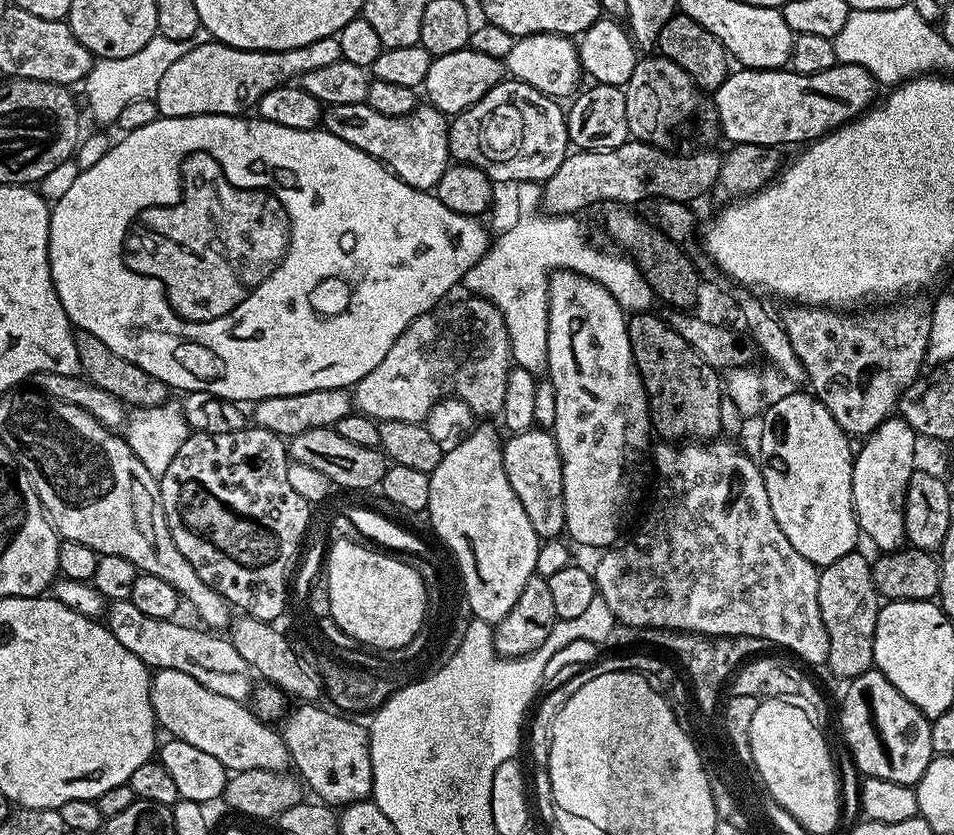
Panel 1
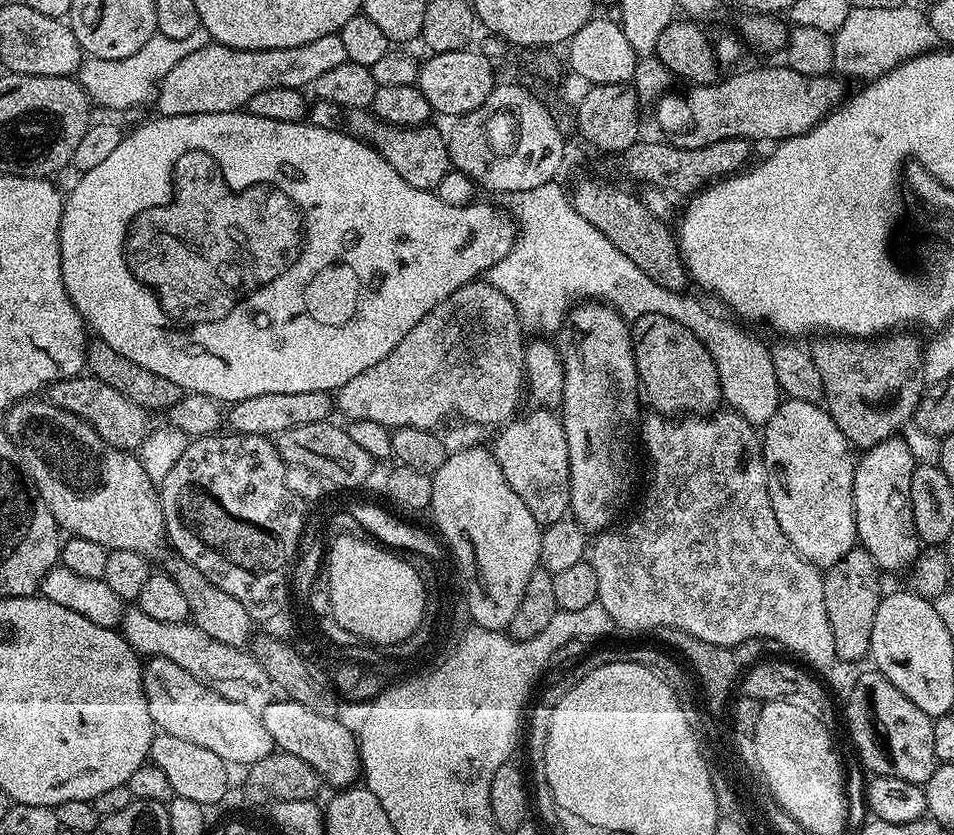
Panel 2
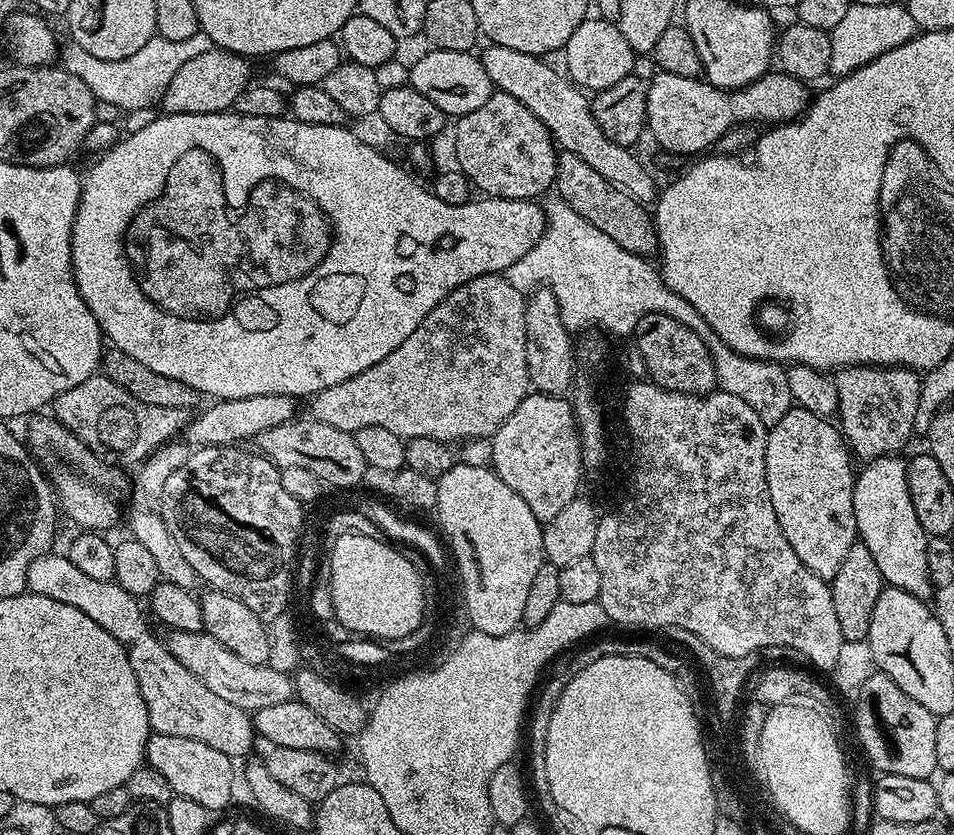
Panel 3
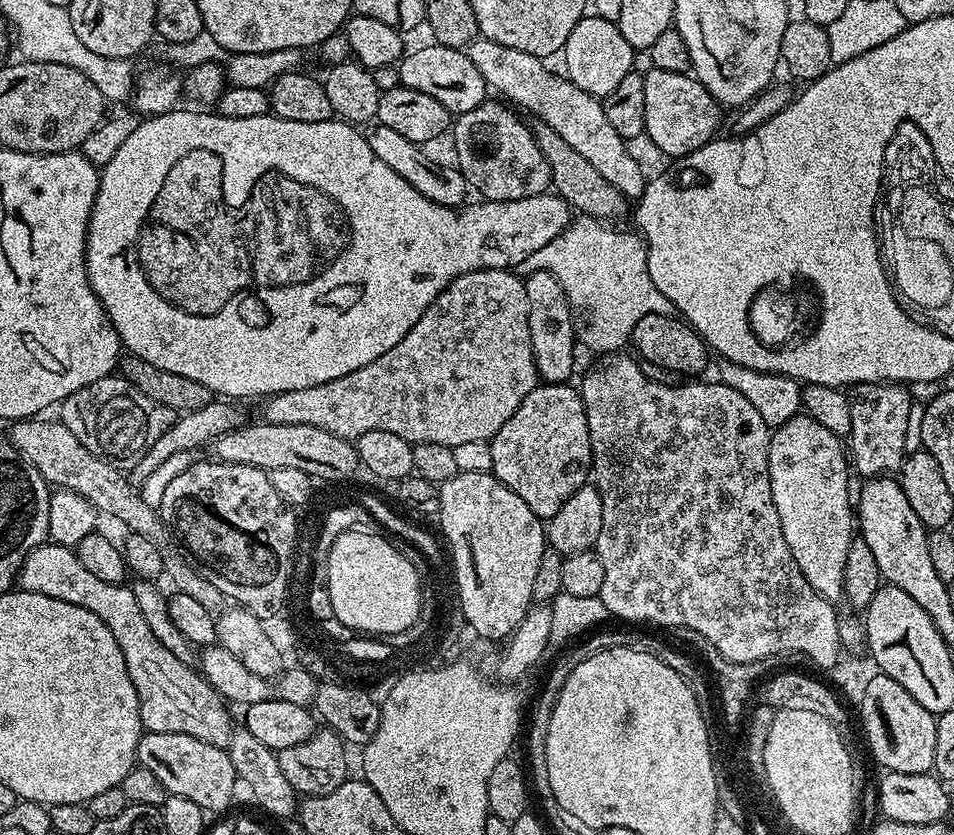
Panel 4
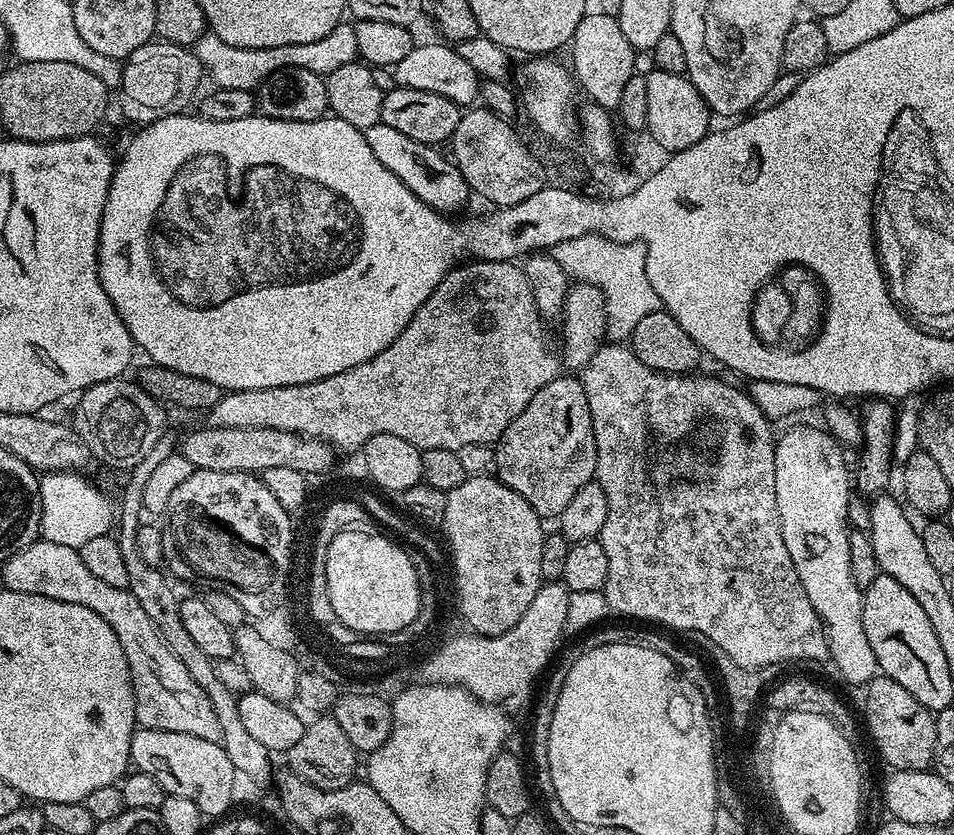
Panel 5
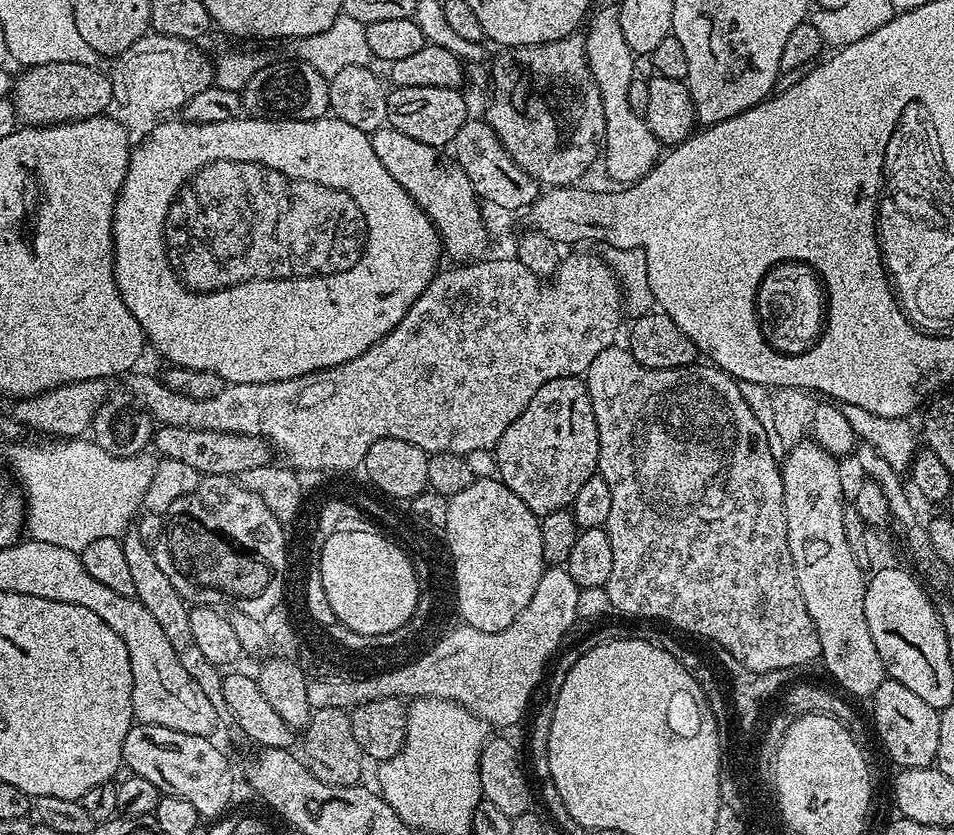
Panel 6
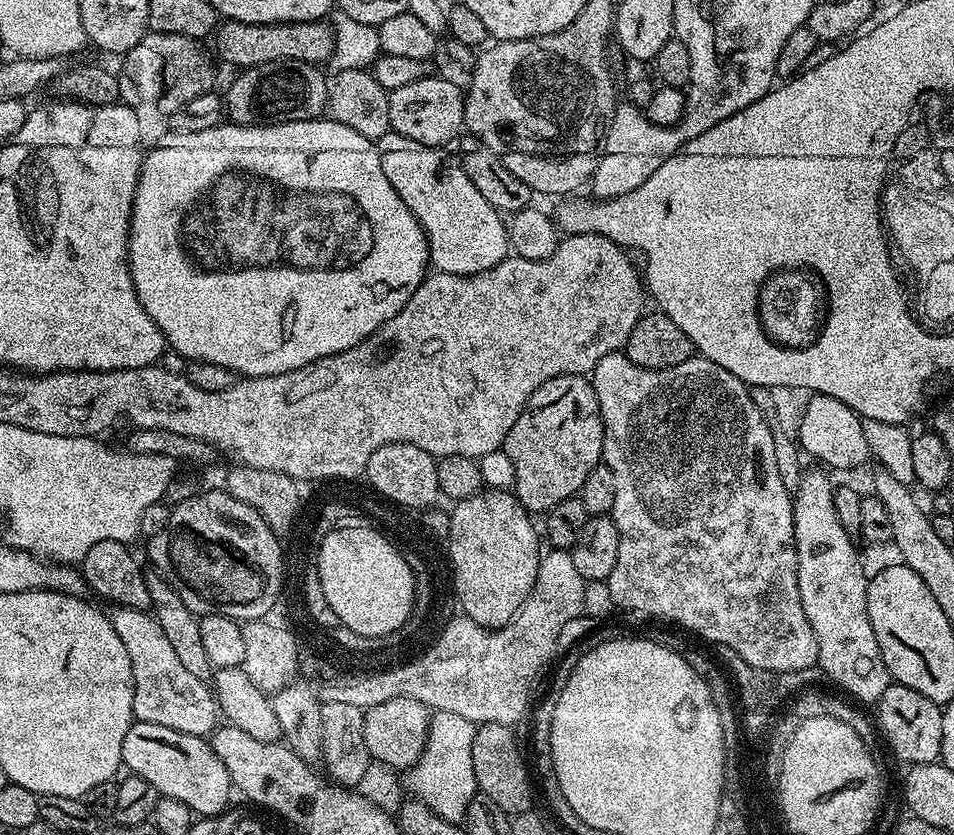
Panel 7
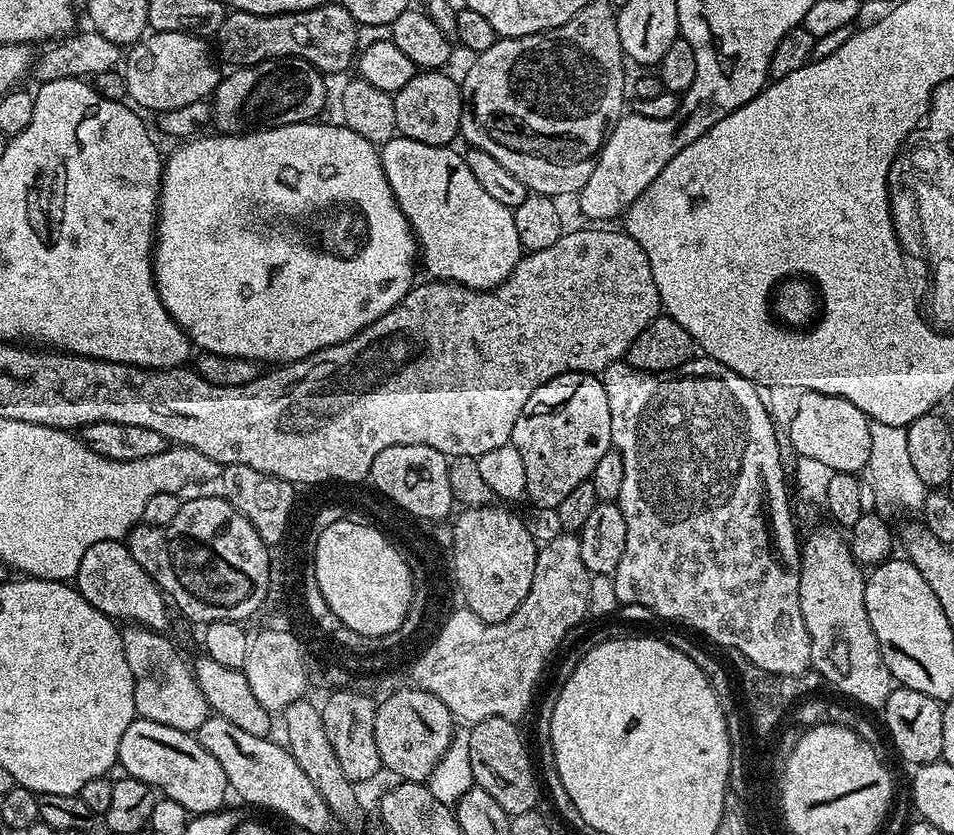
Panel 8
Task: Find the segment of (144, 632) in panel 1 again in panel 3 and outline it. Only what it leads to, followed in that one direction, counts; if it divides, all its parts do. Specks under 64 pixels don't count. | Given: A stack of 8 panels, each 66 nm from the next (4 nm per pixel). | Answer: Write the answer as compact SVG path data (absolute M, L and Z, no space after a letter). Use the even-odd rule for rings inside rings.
M169 631L166 636L166 643L170 654L207 686L211 692L218 694L230 706L238 706L244 712L254 714L258 710L266 710L266 706L278 706L278 702L286 702L293 699L294 680L290 675L279 672L268 664L255 664L246 662L234 654L234 650L226 650L218 638L214 638L208 632L173 632Z

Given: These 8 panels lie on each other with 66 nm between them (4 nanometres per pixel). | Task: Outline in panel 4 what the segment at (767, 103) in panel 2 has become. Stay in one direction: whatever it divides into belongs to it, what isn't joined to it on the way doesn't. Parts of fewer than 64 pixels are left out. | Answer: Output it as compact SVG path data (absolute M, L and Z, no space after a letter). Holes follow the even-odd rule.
M652 67L643 73L643 78L646 86L642 94L646 102L644 136L658 151L671 158L679 158L698 150L717 135L721 105L716 103L706 86L696 80L695 75Z

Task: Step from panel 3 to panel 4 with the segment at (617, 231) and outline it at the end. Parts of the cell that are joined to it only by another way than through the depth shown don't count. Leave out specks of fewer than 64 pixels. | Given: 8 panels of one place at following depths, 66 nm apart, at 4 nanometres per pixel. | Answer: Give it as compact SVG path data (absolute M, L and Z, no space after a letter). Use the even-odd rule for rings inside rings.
M529 117L526 123L551 168L553 191L562 197L573 211L578 210L579 215L599 220L618 218L624 215L627 210L629 213L630 204L623 193L612 186L608 180L605 180L587 159L570 147L546 122L542 119Z

